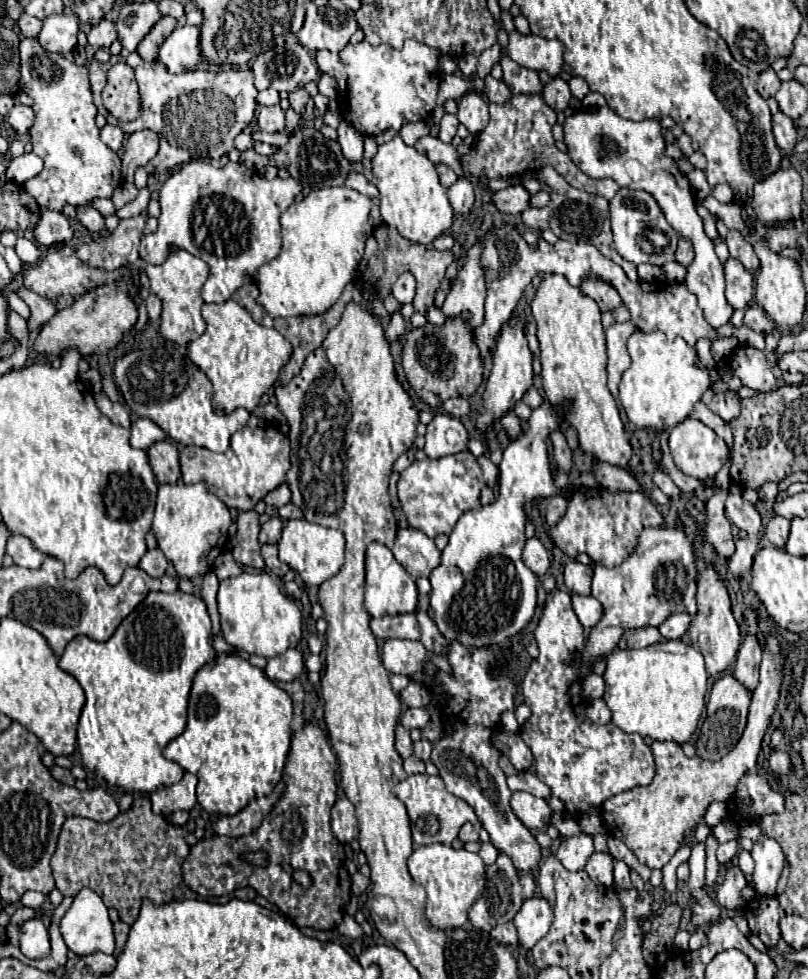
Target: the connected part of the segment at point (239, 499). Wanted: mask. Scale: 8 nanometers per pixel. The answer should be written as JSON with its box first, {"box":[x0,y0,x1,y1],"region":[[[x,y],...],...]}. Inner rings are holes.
{"box":[180,414,290,510],"region":[[[252,414],[248,424],[230,438],[230,448],[224,454],[216,454],[200,446],[182,446],[180,468],[186,484],[206,480],[210,484],[210,492],[214,492],[228,508],[252,510],[256,502],[286,480],[286,472],[290,470],[290,442],[274,422]]]}

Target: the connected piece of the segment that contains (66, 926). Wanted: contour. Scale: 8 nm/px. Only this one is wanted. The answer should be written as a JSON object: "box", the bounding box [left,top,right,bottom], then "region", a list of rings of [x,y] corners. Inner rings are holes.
{"box":[60,888,114,956],"region":[[[84,888],[76,894],[70,910],[60,920],[60,932],[66,946],[78,956],[88,956],[92,952],[104,952],[104,954],[114,952],[114,934],[112,934],[112,922],[108,918],[108,908],[104,906],[102,898],[90,888]]]}

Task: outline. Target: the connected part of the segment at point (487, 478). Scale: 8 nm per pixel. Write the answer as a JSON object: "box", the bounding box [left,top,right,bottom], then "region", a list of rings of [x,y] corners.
{"box":[478,456,498,488],"region":[[[480,456],[480,458],[478,458],[478,464],[480,464],[480,468],[482,468],[482,478],[484,478],[484,482],[486,482],[490,488],[494,488],[496,482],[498,482],[498,466],[494,466],[494,464],[488,460],[488,456]]]}

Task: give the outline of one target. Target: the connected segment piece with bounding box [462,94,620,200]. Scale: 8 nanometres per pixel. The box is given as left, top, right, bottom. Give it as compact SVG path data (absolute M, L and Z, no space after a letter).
M520 94L514 96L508 104L488 104L490 106L490 124L478 134L478 140L468 156L462 156L464 172L472 176L488 176L488 178L510 178L514 174L522 174L526 170L538 170L542 166L552 166L556 172L566 178L566 182L578 190L604 196L612 200L620 186L606 178L606 180L592 180L588 178L570 158L568 154L560 152L554 146L552 126L556 124L556 112L546 106L540 94Z

